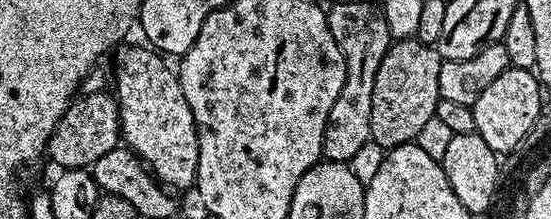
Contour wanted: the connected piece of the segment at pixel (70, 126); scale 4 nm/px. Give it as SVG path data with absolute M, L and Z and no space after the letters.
M111 91L95 92L73 99L62 114L58 126L54 126L52 137L48 139L47 159L57 164L57 169L88 168L102 154L110 154L121 143L120 106Z

